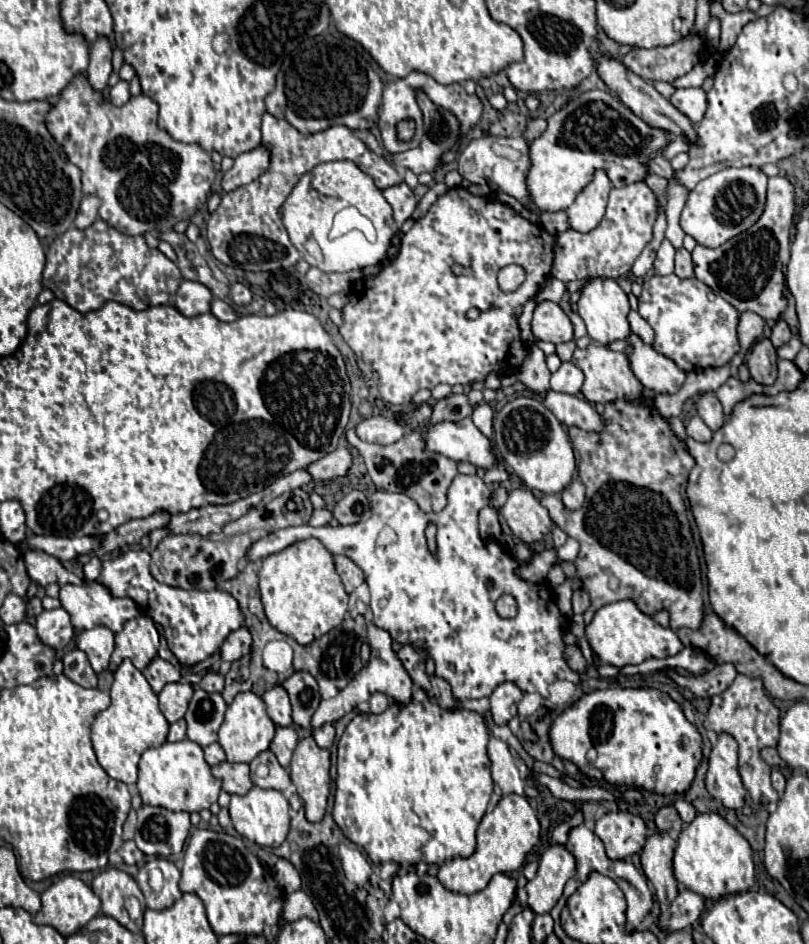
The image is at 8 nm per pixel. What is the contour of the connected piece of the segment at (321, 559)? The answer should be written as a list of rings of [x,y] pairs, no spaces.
[[[317,538],[295,542],[293,546],[267,556],[259,570],[259,592],[273,628],[295,638],[299,644],[309,644],[339,626],[345,618],[349,600],[341,586],[341,578],[337,578],[333,554],[329,554]]]

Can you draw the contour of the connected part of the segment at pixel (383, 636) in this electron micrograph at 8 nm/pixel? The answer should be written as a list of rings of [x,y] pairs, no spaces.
[[[369,626],[369,628],[367,628],[367,636],[369,636],[369,644],[371,644],[371,660],[369,660],[369,666],[363,668],[361,674],[357,674],[357,676],[347,684],[347,688],[341,690],[339,696],[335,696],[335,698],[331,698],[331,700],[323,700],[323,702],[319,704],[319,708],[315,710],[313,720],[311,720],[311,726],[313,726],[313,728],[317,728],[317,726],[321,726],[321,724],[325,724],[325,722],[335,722],[335,720],[339,720],[343,714],[351,712],[353,706],[357,706],[359,702],[367,700],[367,692],[369,692],[369,694],[383,692],[383,694],[387,694],[389,698],[393,698],[397,704],[409,704],[409,702],[411,702],[413,682],[411,682],[409,674],[405,672],[403,664],[399,662],[397,654],[395,654],[393,648],[391,648],[391,644],[393,644],[393,642],[391,642],[391,636],[389,636],[385,630],[377,628],[377,626]]]

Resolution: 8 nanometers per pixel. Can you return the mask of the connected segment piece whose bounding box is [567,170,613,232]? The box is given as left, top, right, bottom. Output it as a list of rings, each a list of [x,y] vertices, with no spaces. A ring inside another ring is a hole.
[[[597,170],[593,174],[593,180],[581,190],[577,200],[567,208],[569,224],[573,230],[587,232],[601,222],[601,218],[605,216],[611,188],[613,184],[609,182],[605,170]]]

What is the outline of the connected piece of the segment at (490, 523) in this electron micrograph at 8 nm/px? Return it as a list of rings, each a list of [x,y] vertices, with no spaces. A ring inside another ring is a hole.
[[[485,506],[479,512],[479,530],[483,540],[497,540],[501,536],[501,522],[499,522],[497,508]]]

